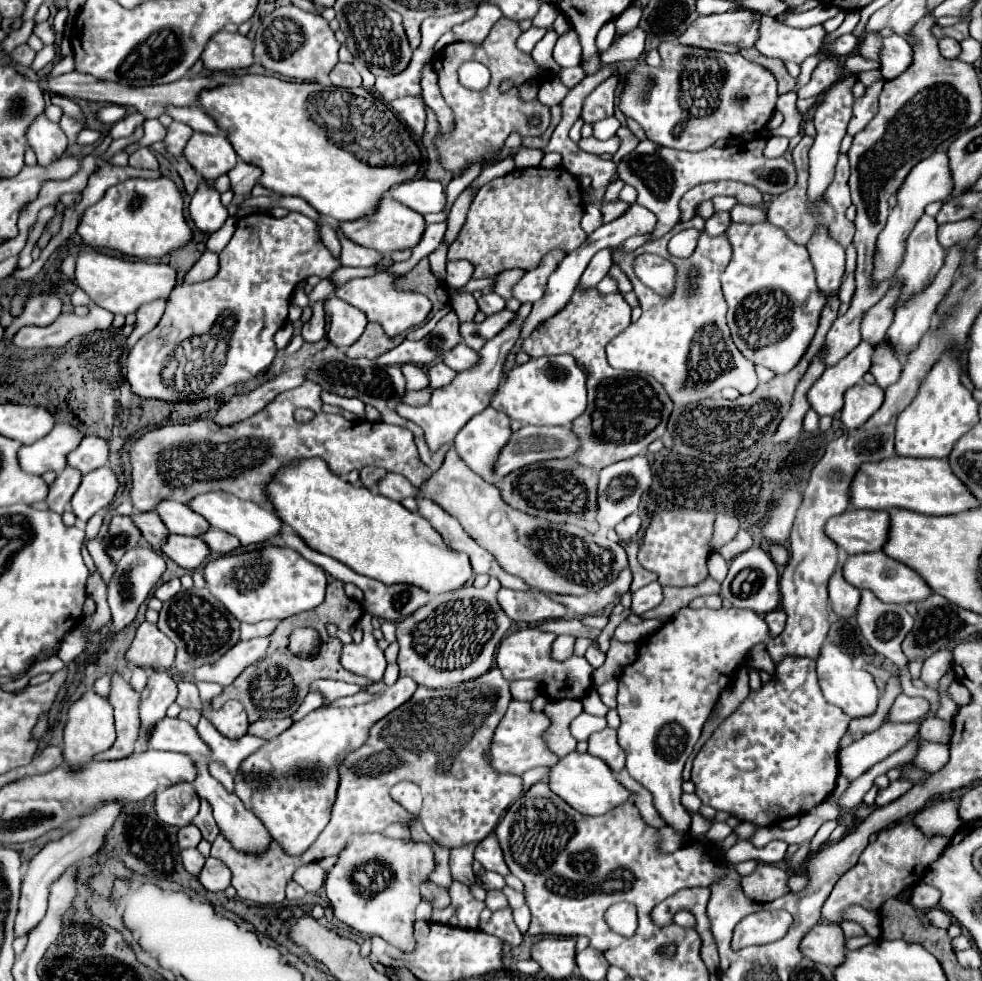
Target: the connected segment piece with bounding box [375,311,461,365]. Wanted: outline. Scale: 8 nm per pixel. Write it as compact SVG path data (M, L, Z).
M449 311L437 325L435 329L425 335L421 341L409 341L405 339L401 345L395 349L379 355L375 361L379 365L403 365L411 357L413 361L419 359L423 363L433 363L447 351L451 351L457 343L461 343L459 335L459 319L455 311Z

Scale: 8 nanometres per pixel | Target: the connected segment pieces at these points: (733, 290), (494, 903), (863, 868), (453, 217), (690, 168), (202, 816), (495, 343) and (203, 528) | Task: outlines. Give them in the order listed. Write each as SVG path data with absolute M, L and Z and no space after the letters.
M733 223L727 229L733 257L721 277L729 305L727 323L733 343L745 359L783 375L805 355L827 299L819 295L815 271L803 245L793 243L779 227L763 223Z
M500 890L488 891L485 899L485 905L492 912L495 912L504 907L509 907L509 903L507 903L507 897L505 897L503 892Z
M899 821L877 833L875 843L867 845L861 853L857 865L849 869L831 891L829 899L823 905L823 917L829 923L841 923L841 911L849 905L863 905L865 909L877 911L887 899L903 893L911 883L917 885L923 879L925 869L943 853L949 839L945 837L925 837L915 825Z
M469 185L465 187L465 191L455 199L451 211L449 211L449 219L447 219L447 233L444 236L444 242L449 246L459 235L463 223L465 223L465 217L467 217L467 211L469 211L469 205L475 197L475 189Z
M645 139L629 155L625 155L619 161L617 175L621 181L637 189L637 203L657 215L657 227L653 231L653 237L659 239L679 223L681 197L691 187L697 187L711 179L719 179L719 181L731 179L731 181L755 185L761 193L771 193L773 197L791 189L797 179L795 165L783 157L777 157L777 159L763 157L763 147L765 147L765 139L753 139L743 145L731 145L725 149L707 147L703 151L691 153L691 151L677 151L677 149L661 147Z
M201 799L201 811L193 819L193 825L199 827L199 831L203 833L203 839L207 839L209 843L213 843L215 837L219 835L219 827L217 827L213 815L211 815L211 805L207 803L207 799Z
M511 323L511 327L505 327L495 339L491 339L481 351L479 351L479 363L467 371L457 373L457 377L441 389L435 389L431 395L431 401L427 405L421 407L409 407L405 403L401 403L395 411L401 413L401 417L421 425L421 429L425 431L425 439L431 451L437 451L443 443L451 443L457 435L459 429L463 429L463 425L477 415L479 411L487 409L489 401L491 401L491 391L495 391L495 387L499 387L501 381L501 371L503 371L503 361L507 357L507 353L511 351L511 347L515 345L515 341L519 339L519 329L521 323Z
M163 501L157 505L157 513L161 521L167 525L171 533L201 537L211 527L199 513L191 511L187 505L177 501Z

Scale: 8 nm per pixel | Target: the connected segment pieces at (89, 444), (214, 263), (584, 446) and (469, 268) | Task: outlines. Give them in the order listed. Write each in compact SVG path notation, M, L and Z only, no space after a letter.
M85 437L81 445L69 453L67 463L75 469L79 469L83 475L107 465L109 461L109 443L103 437Z
M205 251L201 259L193 265L193 269L185 275L183 283L197 283L197 281L211 279L217 275L217 271L219 271L219 253Z
M577 289L571 301L555 317L537 327L523 343L523 351L531 357L543 355L573 355L577 365L587 371L589 405L585 413L573 421L571 429L581 439L581 449L575 455L581 465L603 469L611 463L635 457L647 449L649 443L665 433L673 403L661 383L651 375L635 371L619 371L607 363L605 345L625 331L631 323L631 307L617 291L613 295L599 295L597 289Z
M447 261L447 277L445 283L449 287L463 287L473 275L473 265L467 261Z

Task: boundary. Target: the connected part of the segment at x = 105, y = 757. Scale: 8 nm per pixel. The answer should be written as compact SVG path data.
M113 673L113 689L109 703L115 709L115 727L117 727L117 741L115 745L99 753L95 759L99 761L115 761L125 759L135 751L135 741L139 737L139 693L121 679L119 673Z

